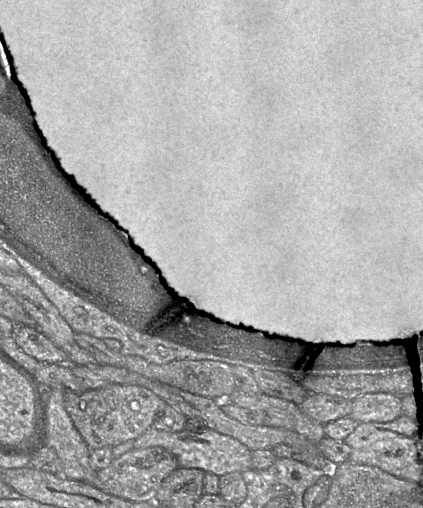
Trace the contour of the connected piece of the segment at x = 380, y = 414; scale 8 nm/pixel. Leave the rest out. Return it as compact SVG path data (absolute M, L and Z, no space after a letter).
M369 393L352 400L352 412L349 417L357 423L384 423L400 415L401 397L386 393Z

